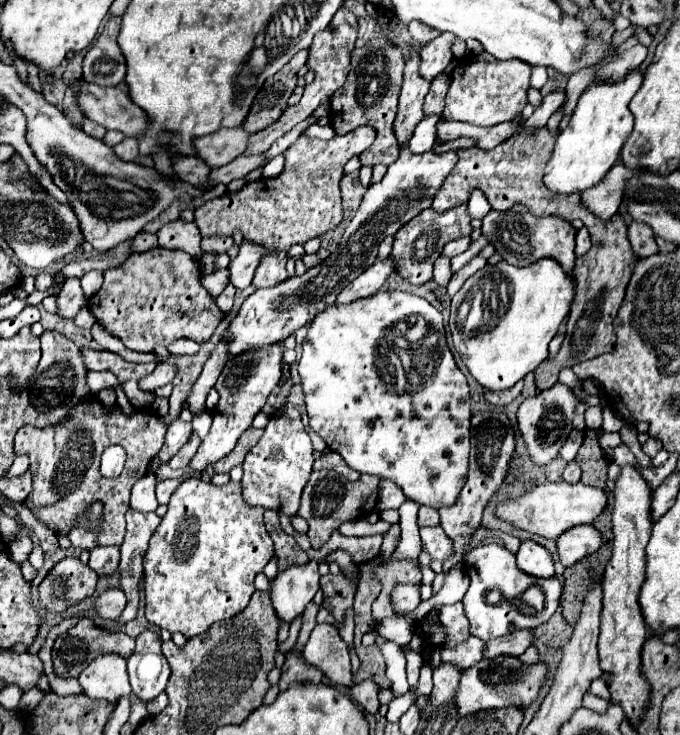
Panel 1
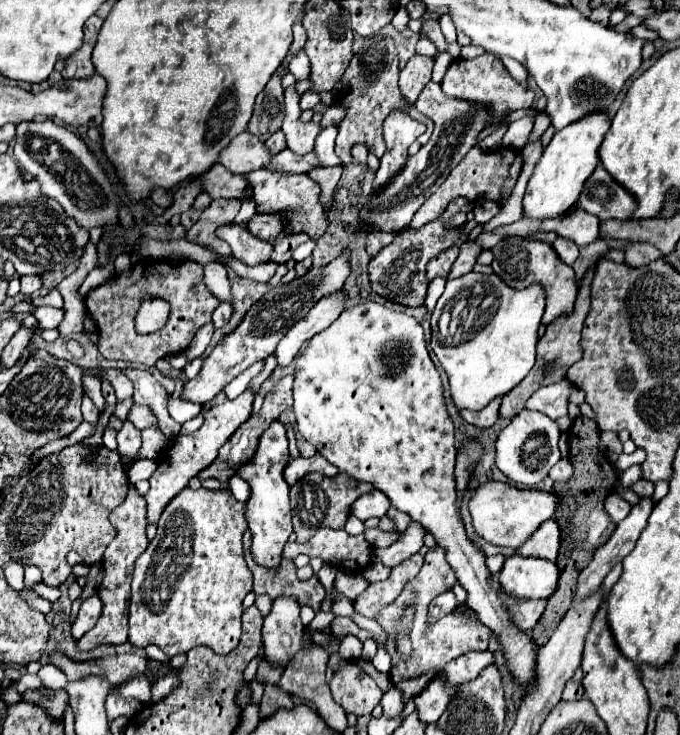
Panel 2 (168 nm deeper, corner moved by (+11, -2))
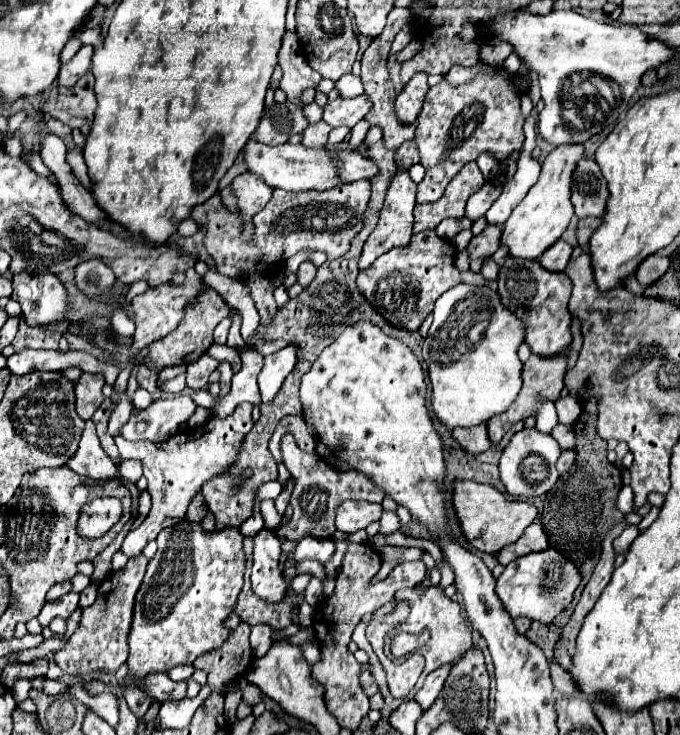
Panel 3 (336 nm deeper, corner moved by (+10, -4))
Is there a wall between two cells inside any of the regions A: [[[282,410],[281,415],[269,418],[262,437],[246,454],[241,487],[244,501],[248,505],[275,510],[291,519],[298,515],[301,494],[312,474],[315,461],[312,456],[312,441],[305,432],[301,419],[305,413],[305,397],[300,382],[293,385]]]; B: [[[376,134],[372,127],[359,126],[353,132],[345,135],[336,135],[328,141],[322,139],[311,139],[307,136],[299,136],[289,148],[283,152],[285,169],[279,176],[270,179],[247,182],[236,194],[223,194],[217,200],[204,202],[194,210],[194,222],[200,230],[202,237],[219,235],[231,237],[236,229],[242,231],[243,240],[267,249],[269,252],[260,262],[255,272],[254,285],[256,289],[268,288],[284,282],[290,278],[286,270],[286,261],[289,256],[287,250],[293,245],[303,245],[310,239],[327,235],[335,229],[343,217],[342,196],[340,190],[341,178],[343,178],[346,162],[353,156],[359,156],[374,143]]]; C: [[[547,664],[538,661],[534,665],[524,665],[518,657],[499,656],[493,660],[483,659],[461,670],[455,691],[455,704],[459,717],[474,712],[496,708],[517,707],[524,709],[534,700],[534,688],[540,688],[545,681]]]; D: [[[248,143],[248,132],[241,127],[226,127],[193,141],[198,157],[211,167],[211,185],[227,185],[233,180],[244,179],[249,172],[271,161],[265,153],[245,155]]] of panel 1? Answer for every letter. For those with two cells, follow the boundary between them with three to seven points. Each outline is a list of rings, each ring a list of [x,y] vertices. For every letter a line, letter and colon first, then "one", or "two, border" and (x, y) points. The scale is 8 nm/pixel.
A: one
B: one
C: one
D: two, border (244, 155), (241, 154), (231, 161), (211, 169)

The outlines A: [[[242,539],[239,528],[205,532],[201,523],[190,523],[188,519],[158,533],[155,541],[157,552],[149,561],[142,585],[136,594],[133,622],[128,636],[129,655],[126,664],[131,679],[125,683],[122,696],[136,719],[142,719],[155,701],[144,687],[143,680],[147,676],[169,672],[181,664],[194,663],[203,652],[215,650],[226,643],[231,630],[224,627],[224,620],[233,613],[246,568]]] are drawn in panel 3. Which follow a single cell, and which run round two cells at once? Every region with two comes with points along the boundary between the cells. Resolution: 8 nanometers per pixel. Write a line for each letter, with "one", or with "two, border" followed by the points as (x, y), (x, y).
A: one

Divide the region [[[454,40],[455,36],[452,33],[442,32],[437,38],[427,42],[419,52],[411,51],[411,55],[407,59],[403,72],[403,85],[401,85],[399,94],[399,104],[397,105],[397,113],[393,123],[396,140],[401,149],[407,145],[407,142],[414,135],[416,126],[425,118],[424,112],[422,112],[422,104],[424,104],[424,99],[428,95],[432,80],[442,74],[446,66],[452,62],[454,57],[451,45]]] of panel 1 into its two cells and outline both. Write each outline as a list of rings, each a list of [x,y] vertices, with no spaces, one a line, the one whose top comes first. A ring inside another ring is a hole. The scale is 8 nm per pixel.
[[[442,32],[419,50],[420,67],[418,72],[420,76],[424,77],[424,80],[432,82],[452,62],[454,57],[451,45],[454,40],[455,36],[452,33]]]
[[[415,50],[411,51],[403,72],[403,85],[399,94],[399,104],[393,123],[393,129],[399,148],[403,149],[409,142],[416,126],[425,118],[422,104],[428,95],[431,82],[420,76],[420,56]]]

